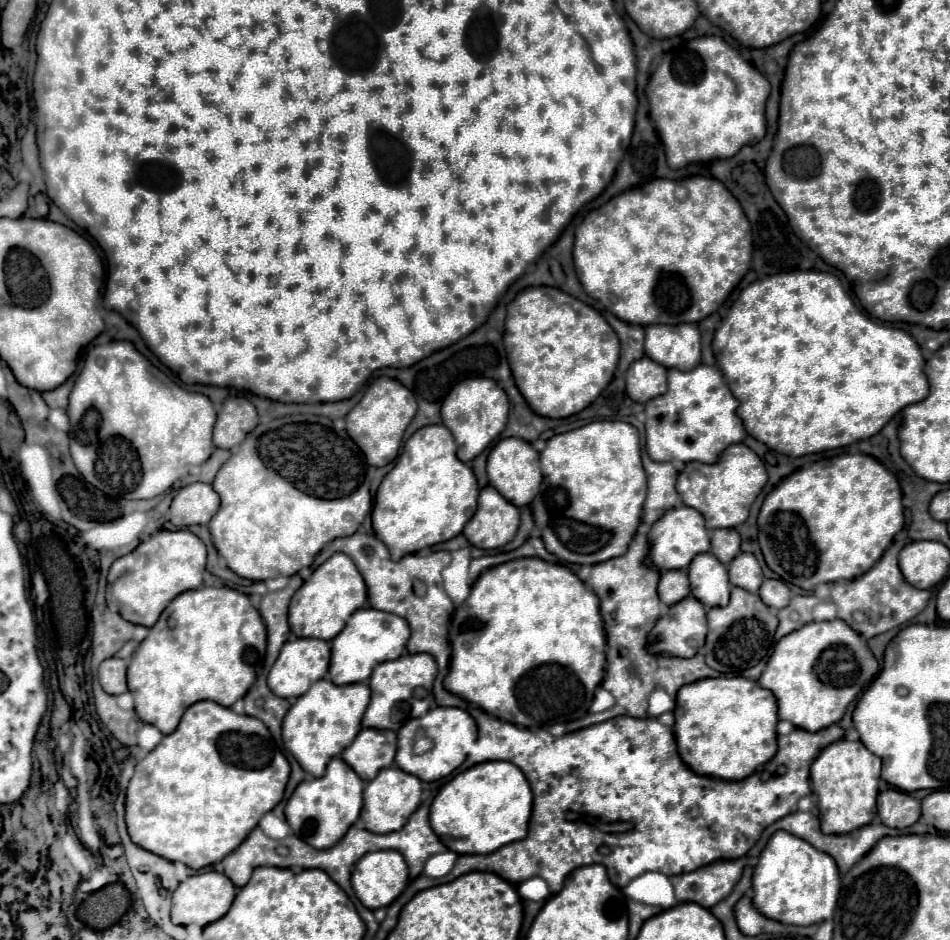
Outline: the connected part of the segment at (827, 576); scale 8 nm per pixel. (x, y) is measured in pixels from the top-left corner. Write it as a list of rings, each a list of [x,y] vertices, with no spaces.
[[[855,453],[855,454],[842,454],[834,457],[834,460],[820,460],[820,462],[814,462],[810,468],[800,468],[796,472],[792,472],[790,476],[786,476],[764,500],[762,508],[760,508],[760,514],[758,514],[758,528],[760,528],[760,534],[758,534],[758,542],[760,542],[760,548],[762,548],[762,554],[764,554],[764,560],[768,564],[770,570],[774,570],[784,582],[790,582],[790,584],[796,584],[804,590],[814,590],[818,584],[822,582],[838,582],[838,580],[852,580],[864,572],[868,572],[876,560],[884,554],[884,550],[890,546],[892,538],[904,528],[904,508],[902,508],[902,490],[900,490],[900,484],[896,480],[896,476],[886,470],[876,458],[868,456],[868,454]]]

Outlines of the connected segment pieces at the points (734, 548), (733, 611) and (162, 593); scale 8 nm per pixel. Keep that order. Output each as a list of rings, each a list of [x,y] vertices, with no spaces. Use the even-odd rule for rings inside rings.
[[[734,528],[712,530],[712,550],[720,562],[728,564],[740,552],[740,534]]]
[[[734,586],[728,606],[708,610],[708,638],[706,646],[702,648],[702,654],[706,662],[722,674],[748,670],[770,652],[776,628],[778,628],[776,610],[766,606],[758,594]]]
[[[160,530],[140,542],[136,550],[118,558],[108,572],[108,608],[124,620],[140,626],[154,626],[162,610],[178,594],[202,586],[206,568],[206,546],[190,530]]]

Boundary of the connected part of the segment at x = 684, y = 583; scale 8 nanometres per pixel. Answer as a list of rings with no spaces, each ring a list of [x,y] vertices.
[[[666,570],[660,574],[658,582],[658,596],[666,606],[672,606],[686,598],[688,590],[688,576],[684,570]]]

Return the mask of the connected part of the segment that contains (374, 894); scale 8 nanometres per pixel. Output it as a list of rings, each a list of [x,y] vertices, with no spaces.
[[[378,850],[364,854],[352,872],[352,886],[360,902],[370,908],[390,906],[408,884],[408,866],[400,852]]]

